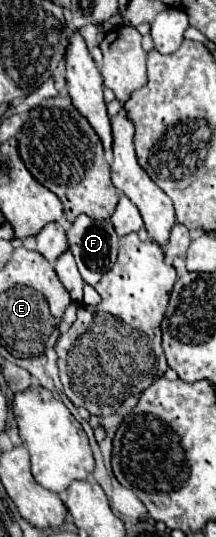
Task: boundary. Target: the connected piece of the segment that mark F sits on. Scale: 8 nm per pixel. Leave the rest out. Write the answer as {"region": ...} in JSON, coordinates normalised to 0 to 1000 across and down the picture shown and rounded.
{"region":[[[366,400],[310,430],[319,467],[347,475],[366,508],[394,527],[440,534],[477,508],[542,486],[542,434],[514,415],[440,415],[403,400]]]}

